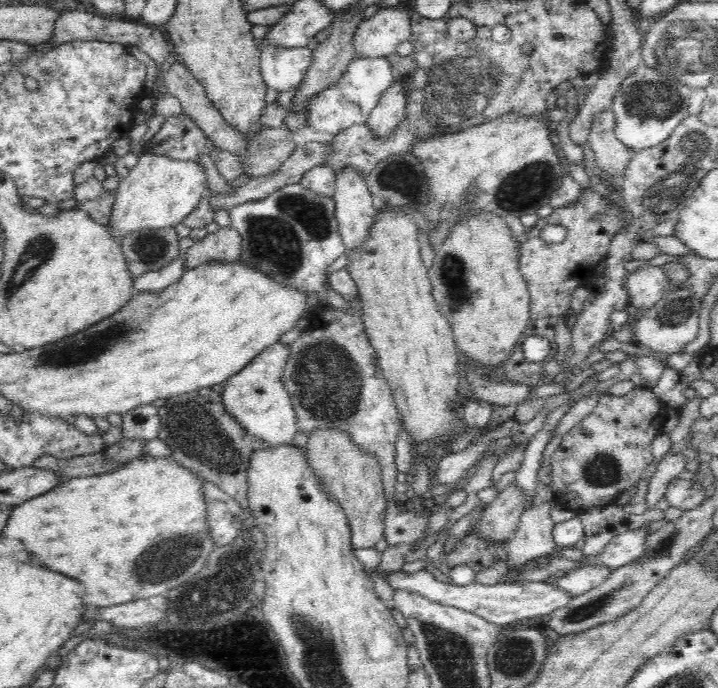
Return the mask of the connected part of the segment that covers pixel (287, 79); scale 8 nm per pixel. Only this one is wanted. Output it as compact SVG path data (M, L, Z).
M262 47L261 73L267 88L288 92L304 80L311 66L313 51L301 48Z

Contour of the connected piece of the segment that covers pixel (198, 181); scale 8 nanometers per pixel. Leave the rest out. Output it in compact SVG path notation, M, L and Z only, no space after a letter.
M156 152L142 153L139 161L115 189L109 233L114 238L144 230L144 228L174 228L183 222L200 202L209 184L204 165L189 160L176 160Z

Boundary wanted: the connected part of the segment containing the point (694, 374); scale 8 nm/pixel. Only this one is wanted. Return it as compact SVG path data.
M694 354L690 363L682 370L664 370L657 385L652 388L653 393L667 406L668 410L680 413L688 404L689 400L684 396L684 390L689 388L690 382L702 378L700 362L702 362L702 355Z

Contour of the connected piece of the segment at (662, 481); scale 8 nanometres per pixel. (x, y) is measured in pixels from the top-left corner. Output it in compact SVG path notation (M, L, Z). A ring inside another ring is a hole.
M681 452L663 457L648 486L648 494L646 496L647 510L655 509L659 500L665 498L668 486L674 479L678 479L680 473L686 470L686 464L687 460L681 455Z

